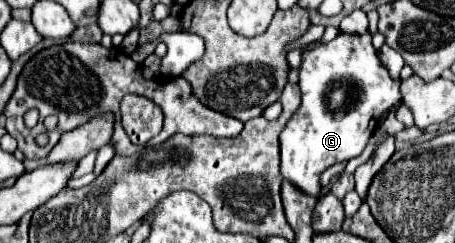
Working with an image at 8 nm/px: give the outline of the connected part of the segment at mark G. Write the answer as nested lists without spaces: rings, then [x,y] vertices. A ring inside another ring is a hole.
[[[341,32],[337,38],[325,44],[317,44],[311,50],[301,54],[299,68],[299,88],[301,88],[301,106],[291,116],[283,132],[279,134],[281,142],[281,174],[291,180],[305,194],[319,196],[321,184],[319,176],[327,168],[339,162],[349,162],[357,158],[369,138],[373,136],[381,114],[403,102],[399,84],[401,80],[393,80],[387,68],[381,64],[377,50],[371,44],[371,36],[353,36]],[[333,80],[353,80],[357,88],[361,88],[361,104],[353,108],[353,112],[345,112],[345,116],[333,116],[333,112],[325,112],[325,88],[333,84]]]

